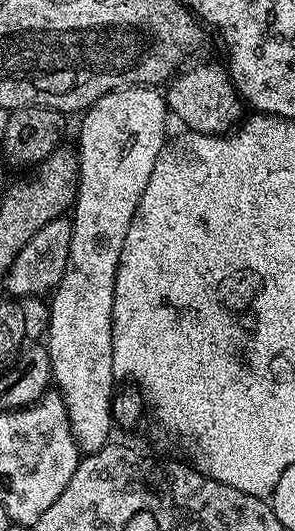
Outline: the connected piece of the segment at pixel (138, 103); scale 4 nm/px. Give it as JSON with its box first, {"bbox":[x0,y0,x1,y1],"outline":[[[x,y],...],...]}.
{"bbox":[46,86,168,454],"outline":[[[152,86],[114,90],[91,104],[80,124],[80,175],[76,203],[70,212],[72,233],[66,270],[48,304],[46,347],[52,379],[64,397],[72,436],[84,454],[97,452],[113,439],[112,387],[118,384],[112,357],[114,282],[134,210],[138,210],[154,162],[158,162],[166,143],[168,101],[156,92]]]}

